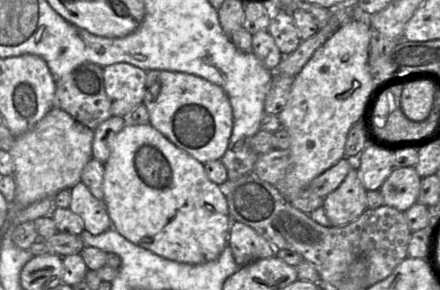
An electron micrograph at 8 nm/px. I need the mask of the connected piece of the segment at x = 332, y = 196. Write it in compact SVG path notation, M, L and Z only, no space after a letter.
M353 168L338 188L324 198L323 208L332 225L343 226L356 221L367 209L366 193L358 170Z

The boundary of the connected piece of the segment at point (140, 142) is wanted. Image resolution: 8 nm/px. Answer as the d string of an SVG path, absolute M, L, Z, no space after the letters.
M128 123L111 141L110 155L104 163L103 203L112 228L130 242L166 259L203 264L218 258L228 245L232 224L224 189L212 182L204 164L174 145L150 124Z

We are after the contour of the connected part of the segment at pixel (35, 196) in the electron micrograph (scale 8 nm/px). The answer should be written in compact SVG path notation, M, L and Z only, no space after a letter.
M54 107L31 130L15 137L8 151L13 158L15 179L15 197L8 209L8 222L32 203L79 183L85 165L93 158L93 137L92 129Z

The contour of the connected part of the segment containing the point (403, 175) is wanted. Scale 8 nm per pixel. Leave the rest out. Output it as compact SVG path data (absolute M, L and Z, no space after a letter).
M415 167L395 168L379 189L384 204L405 212L417 202L421 181Z

